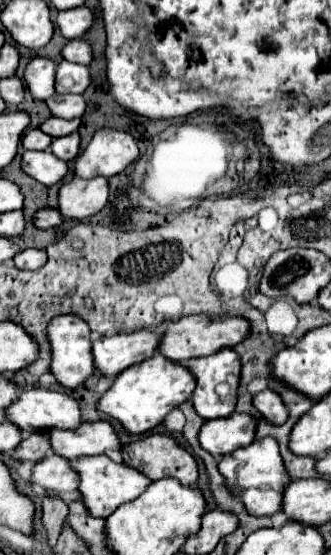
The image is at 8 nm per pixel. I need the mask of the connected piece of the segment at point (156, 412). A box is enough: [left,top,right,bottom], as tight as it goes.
[97,353,195,435]

